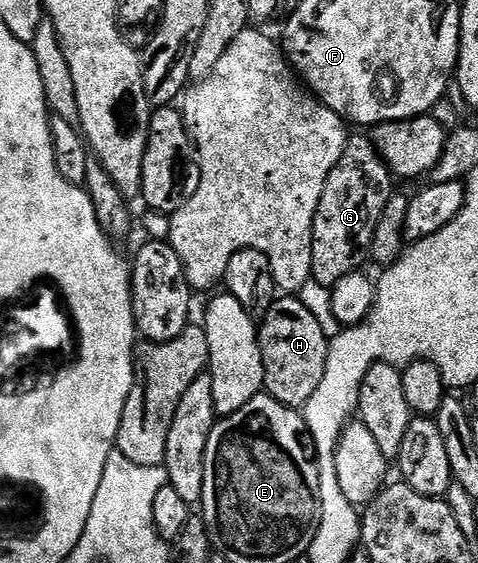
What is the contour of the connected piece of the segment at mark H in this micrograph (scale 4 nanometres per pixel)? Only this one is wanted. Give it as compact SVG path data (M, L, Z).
M279 297L262 316L257 330L266 394L287 407L301 409L317 393L317 385L325 377L329 340L322 333L317 317L297 297Z

